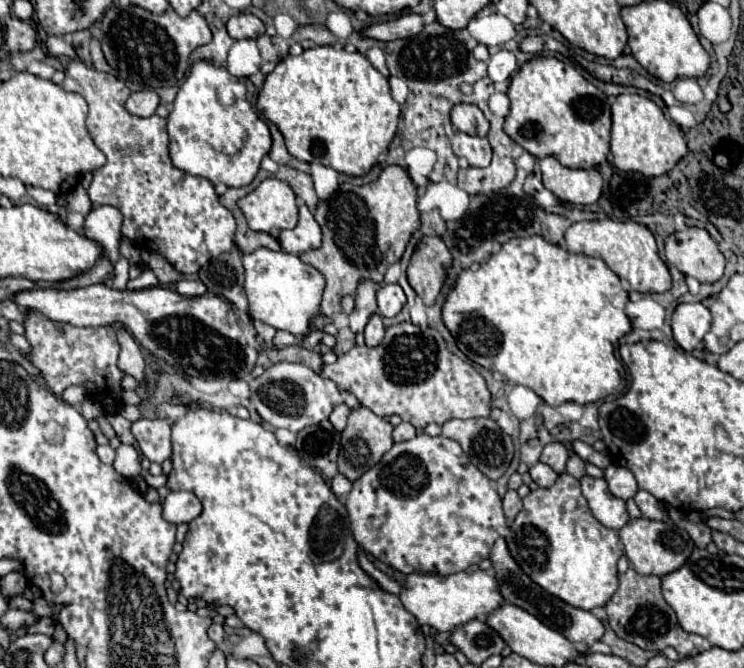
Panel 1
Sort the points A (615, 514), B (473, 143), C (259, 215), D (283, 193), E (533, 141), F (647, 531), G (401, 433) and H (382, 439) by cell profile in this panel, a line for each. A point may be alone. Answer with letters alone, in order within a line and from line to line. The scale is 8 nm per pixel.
A
B
C D
E
F
G
H

